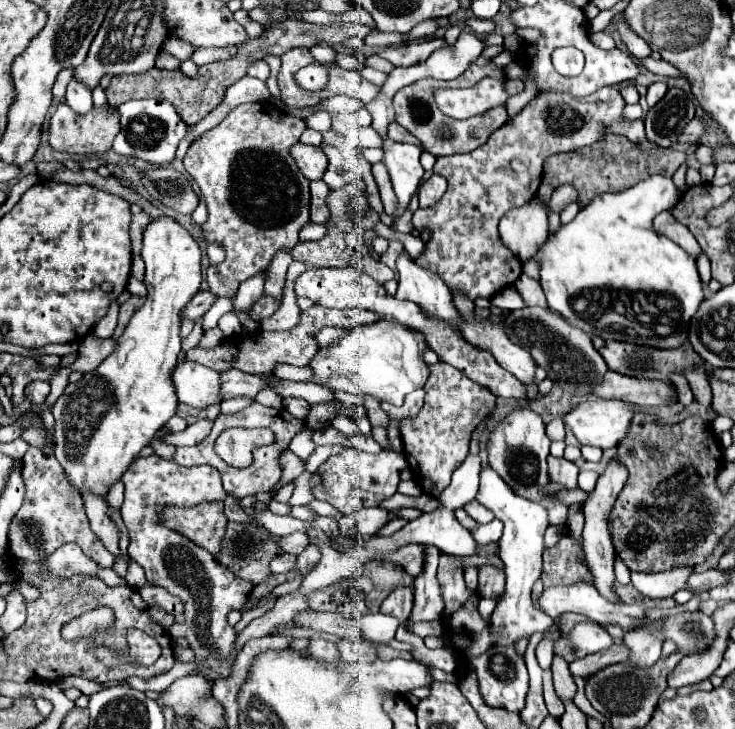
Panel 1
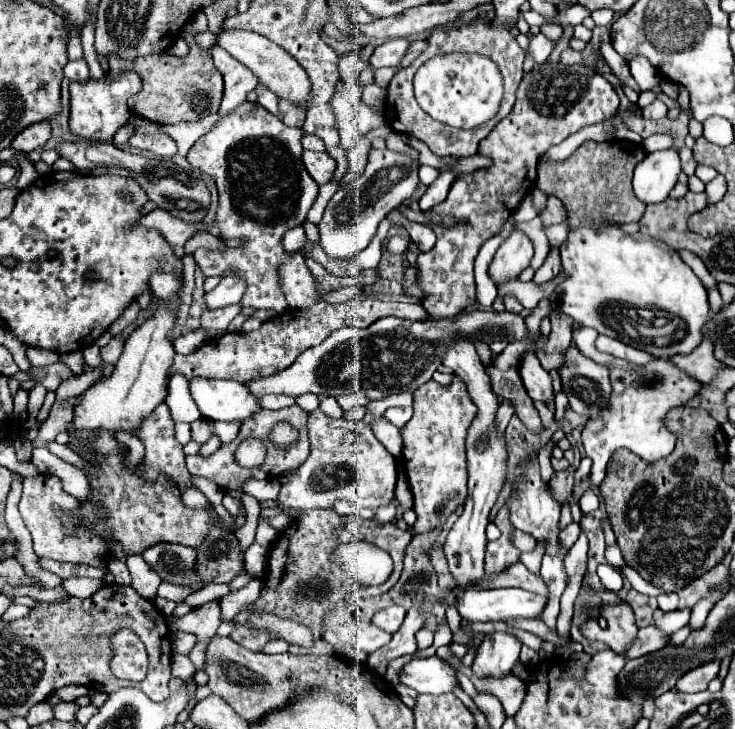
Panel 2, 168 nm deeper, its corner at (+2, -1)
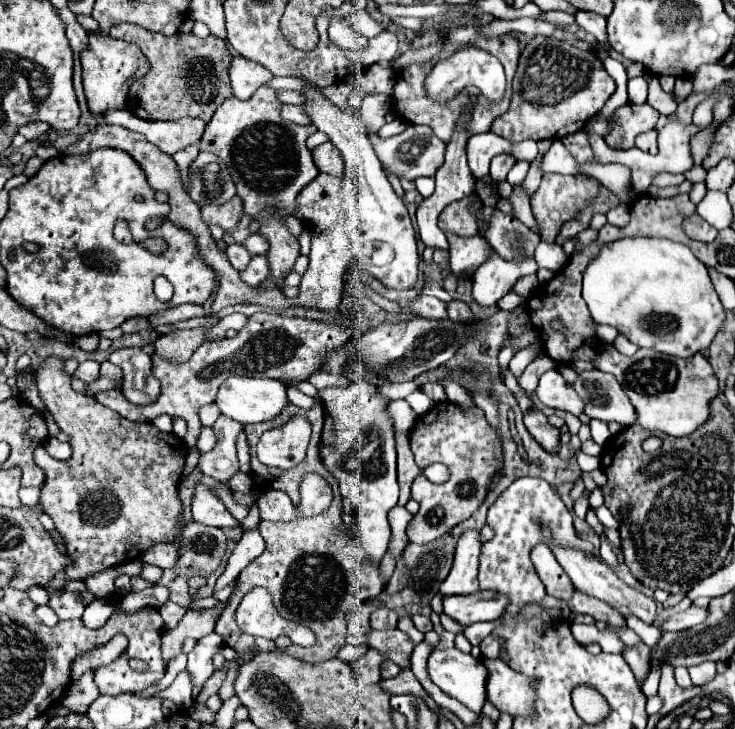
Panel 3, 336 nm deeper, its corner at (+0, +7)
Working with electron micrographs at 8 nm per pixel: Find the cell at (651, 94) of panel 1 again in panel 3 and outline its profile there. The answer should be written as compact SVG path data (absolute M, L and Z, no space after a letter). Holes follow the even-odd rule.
M647 102L641 106L625 104L615 110L611 118L611 130L605 136L605 140L611 148L629 150L635 146L635 138L639 134L655 128L657 120L659 120L659 112Z

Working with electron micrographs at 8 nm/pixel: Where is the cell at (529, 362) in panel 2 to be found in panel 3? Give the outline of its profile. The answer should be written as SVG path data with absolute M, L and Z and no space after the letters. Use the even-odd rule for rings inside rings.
M549 370L541 376L535 394L541 400L541 404L545 404L549 408L565 410L565 412L571 412L573 416L583 414L585 402L579 398L579 394L573 390L573 386L567 384L565 378L557 370Z

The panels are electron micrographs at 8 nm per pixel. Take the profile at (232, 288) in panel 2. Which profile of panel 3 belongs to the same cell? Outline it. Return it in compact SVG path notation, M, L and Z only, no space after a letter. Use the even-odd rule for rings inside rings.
M253 256L249 266L241 272L243 282L259 286L263 280L267 280L271 276L271 268L269 268L269 260L267 256Z

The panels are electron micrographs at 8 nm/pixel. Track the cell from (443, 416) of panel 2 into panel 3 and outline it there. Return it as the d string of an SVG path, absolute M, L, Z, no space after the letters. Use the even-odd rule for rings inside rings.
M439 402L431 412L415 422L411 432L411 450L419 468L427 468L441 462L449 470L449 480L445 484L431 482L425 474L419 474L411 486L411 498L419 502L419 512L407 526L409 542L429 544L441 538L459 522L467 520L485 500L491 482L501 468L501 444L495 430L483 416L483 410L463 410L453 402Z

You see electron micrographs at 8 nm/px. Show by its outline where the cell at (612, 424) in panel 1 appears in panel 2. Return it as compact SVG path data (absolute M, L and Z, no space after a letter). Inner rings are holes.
M653 360L641 372L627 372L611 368L611 386L613 394L609 404L587 424L583 426L583 446L587 456L593 460L591 482L601 484L605 478L605 468L611 454L619 448L627 448L645 462L653 464L667 458L675 448L675 436L665 428L665 414L691 400L699 392L699 382L691 376L685 376L679 368L673 368L667 360Z

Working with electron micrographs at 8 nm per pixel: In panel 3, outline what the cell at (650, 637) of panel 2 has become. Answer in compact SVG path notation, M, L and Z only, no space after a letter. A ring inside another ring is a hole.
M691 606L685 612L679 612L675 616L671 616L665 624L663 624L663 632L665 630L687 630L693 628L697 624L703 624L709 616L709 608L699 608L699 606Z

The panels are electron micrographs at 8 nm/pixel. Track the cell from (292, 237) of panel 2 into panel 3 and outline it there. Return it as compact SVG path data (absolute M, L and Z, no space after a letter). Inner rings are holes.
M251 234L247 240L245 240L245 248L251 256L255 254L267 254L269 250L269 244L267 244L267 238L263 238L261 234Z

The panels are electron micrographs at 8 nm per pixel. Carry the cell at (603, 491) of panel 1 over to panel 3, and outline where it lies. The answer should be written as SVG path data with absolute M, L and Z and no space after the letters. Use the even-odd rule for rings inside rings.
M639 644L635 648L625 648L623 652L623 658L625 662L629 664L631 672L635 674L639 686L645 682L647 674L649 674L649 658L651 658L651 652L649 652L649 646L645 644Z

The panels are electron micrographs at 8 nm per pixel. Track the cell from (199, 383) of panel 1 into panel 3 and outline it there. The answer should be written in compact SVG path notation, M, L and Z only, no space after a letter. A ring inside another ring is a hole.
M231 376L231 378L227 378L221 384L215 404L219 406L221 414L231 416L233 420L237 420L241 424L269 422L269 420L275 420L285 410L285 406L289 404L289 400L287 400L287 386L283 382L279 382L279 380Z

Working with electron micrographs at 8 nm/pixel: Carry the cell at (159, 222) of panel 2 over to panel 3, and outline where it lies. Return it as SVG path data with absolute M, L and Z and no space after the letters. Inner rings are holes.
M233 196L227 204L209 204L201 206L201 216L205 224L217 224L225 232L233 232L243 216L243 204L239 196Z

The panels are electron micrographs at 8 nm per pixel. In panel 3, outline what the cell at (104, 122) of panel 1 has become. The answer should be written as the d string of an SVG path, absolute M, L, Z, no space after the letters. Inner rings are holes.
M101 30L89 34L87 50L81 52L81 64L83 64L83 88L89 110L93 114L103 114L109 108L121 110L125 106L131 80L139 80L139 76L147 74L147 58L135 44L111 38Z

